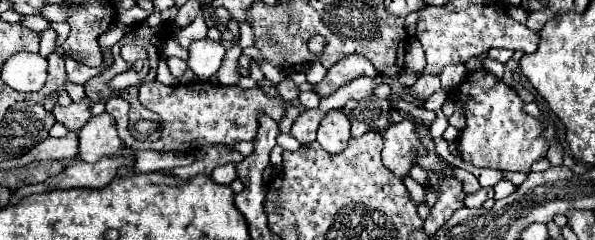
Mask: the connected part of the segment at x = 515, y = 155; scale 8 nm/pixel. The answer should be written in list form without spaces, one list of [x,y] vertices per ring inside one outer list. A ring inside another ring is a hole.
[[[485,69],[469,73],[465,81],[451,89],[453,99],[461,101],[467,115],[467,127],[459,135],[459,151],[465,161],[475,167],[529,171],[531,165],[547,153],[547,143],[541,137],[541,121],[523,111],[523,101],[501,79]]]

